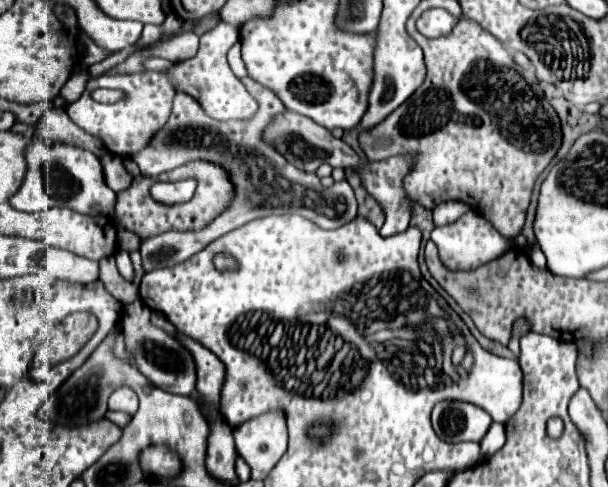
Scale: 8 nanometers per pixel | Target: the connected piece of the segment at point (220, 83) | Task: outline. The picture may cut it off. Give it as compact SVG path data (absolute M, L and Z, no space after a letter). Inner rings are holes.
M216 26L202 36L198 56L184 62L176 62L172 70L92 78L88 80L82 98L70 104L66 112L72 118L72 122L76 122L88 134L100 138L106 150L118 156L128 156L148 144L156 128L160 128L166 122L172 108L172 98L180 90L190 94L196 102L204 104L206 116L212 116L216 120L230 120L230 118L246 120L248 116L256 116L258 102L248 94L244 84L232 74L226 62L226 54L236 40L238 34L232 34L228 26ZM94 88L116 88L124 92L124 98L118 100L116 104L98 104L90 98L90 92Z

